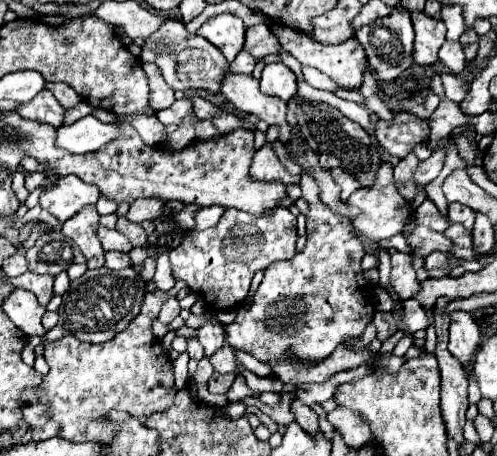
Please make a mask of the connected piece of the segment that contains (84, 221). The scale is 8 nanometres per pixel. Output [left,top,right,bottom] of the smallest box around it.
[62,207,104,269]

